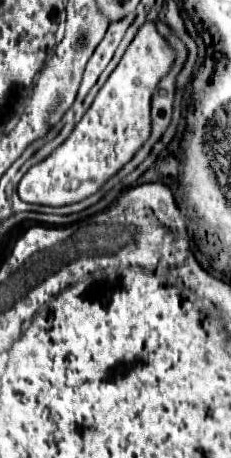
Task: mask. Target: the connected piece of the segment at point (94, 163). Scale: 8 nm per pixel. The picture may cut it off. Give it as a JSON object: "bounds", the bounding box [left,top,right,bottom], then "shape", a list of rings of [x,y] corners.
{"bounds":[18,22,174,206],"shape":[[[146,22],[70,136],[48,158],[24,174],[18,186],[20,198],[32,204],[66,206],[94,194],[148,140],[150,98],[172,62],[174,50],[156,32],[156,26]]]}

